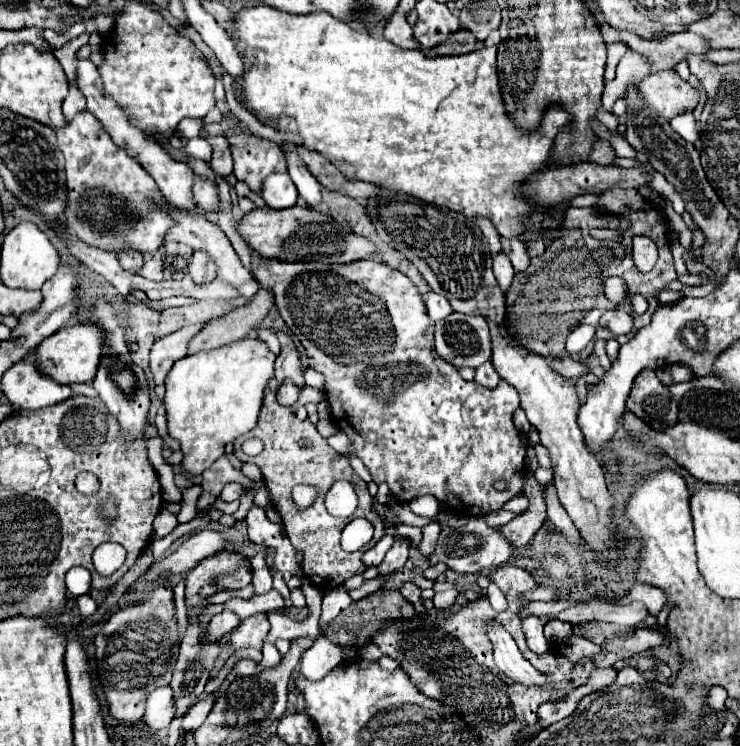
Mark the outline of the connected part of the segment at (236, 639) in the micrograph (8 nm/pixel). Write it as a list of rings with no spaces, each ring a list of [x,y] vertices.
[[[258,613],[258,615],[252,615],[252,617],[240,621],[240,625],[234,627],[234,631],[228,633],[228,643],[236,651],[248,649],[248,647],[262,649],[268,631],[270,631],[270,623],[268,623],[266,615]]]

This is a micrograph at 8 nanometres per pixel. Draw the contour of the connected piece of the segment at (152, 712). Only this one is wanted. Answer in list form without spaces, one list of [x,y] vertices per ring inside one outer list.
[[[158,687],[154,689],[148,699],[146,699],[146,713],[144,713],[144,723],[150,729],[166,729],[174,717],[174,699],[172,699],[172,689]]]

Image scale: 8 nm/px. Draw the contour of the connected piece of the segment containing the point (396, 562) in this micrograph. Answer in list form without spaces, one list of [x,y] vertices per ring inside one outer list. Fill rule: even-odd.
[[[396,537],[392,549],[386,553],[384,561],[380,563],[380,575],[388,575],[400,567],[404,567],[406,559],[408,559],[408,551],[410,551],[410,537]]]

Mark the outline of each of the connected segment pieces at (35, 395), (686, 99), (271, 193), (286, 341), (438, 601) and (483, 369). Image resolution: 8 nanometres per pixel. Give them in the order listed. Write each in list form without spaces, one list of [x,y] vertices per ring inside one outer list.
[[[14,363],[2,375],[2,391],[14,409],[42,409],[70,399],[70,387],[56,383],[30,363]]]
[[[672,69],[650,73],[636,85],[636,91],[642,95],[646,107],[656,109],[664,119],[672,119],[682,111],[692,111],[700,99],[698,91]]]
[[[274,173],[264,181],[262,199],[270,209],[288,209],[296,205],[298,191],[286,173]]]
[[[272,329],[272,333],[278,335],[278,341],[280,341],[280,355],[276,359],[276,379],[278,381],[294,381],[294,385],[298,389],[304,389],[304,367],[302,367],[302,361],[300,361],[300,353],[292,341],[290,335],[278,331],[278,329]]]
[[[448,589],[448,591],[436,593],[436,595],[434,595],[434,599],[432,599],[432,603],[434,603],[434,607],[444,609],[444,607],[450,607],[450,605],[454,603],[456,595],[458,595],[458,591],[456,591],[456,589]]]
[[[486,361],[484,365],[480,365],[480,367],[476,369],[474,381],[476,381],[476,383],[480,383],[480,385],[484,385],[484,387],[496,387],[496,385],[498,385],[498,381],[500,381],[500,375],[496,373],[494,365],[492,365],[490,361]]]

